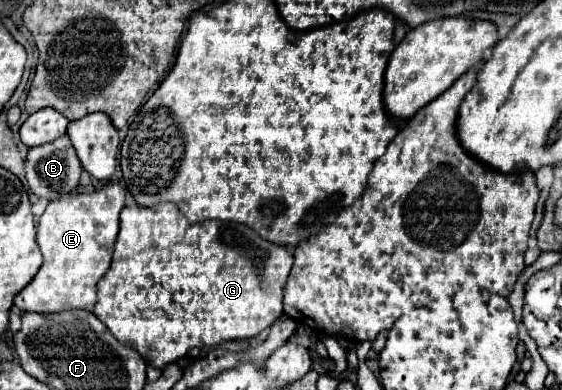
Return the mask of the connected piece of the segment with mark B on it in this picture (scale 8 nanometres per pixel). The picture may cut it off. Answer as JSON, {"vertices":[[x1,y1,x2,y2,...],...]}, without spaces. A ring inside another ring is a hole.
{"vertices":[[60,136,58,140,50,142,50,144,30,148,26,162,24,162,24,170,26,170,26,180,28,180,30,190,38,198,44,198,48,202,58,200,64,194,70,194,78,186,78,180,82,174,80,160,76,160,76,152,72,152,72,144,70,144,68,136]]}

